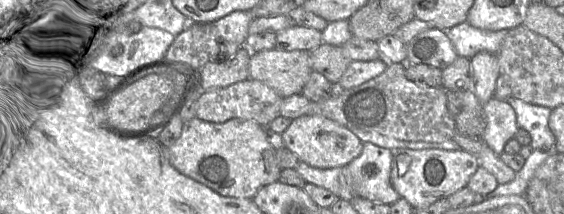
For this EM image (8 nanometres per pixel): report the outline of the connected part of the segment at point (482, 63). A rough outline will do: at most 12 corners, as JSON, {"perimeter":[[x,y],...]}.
{"perimeter":[[495,54],[471,59],[472,91],[481,103],[494,97]]}

